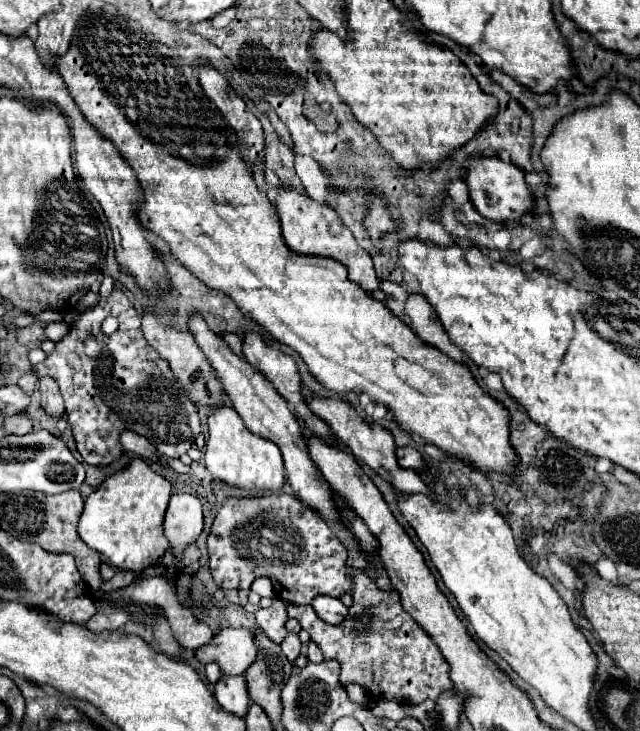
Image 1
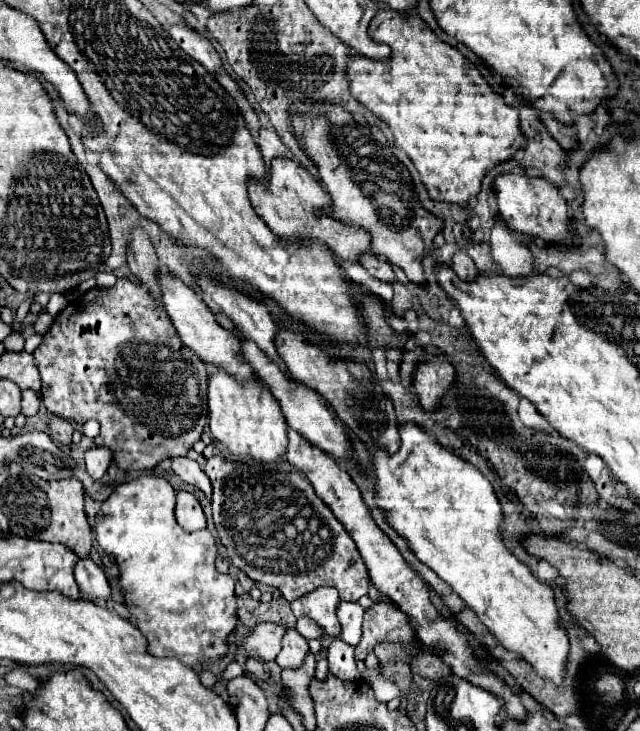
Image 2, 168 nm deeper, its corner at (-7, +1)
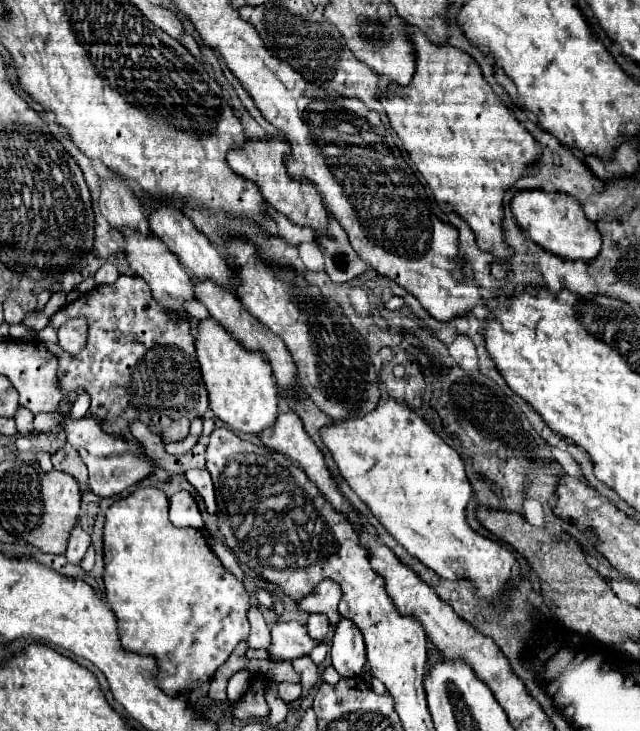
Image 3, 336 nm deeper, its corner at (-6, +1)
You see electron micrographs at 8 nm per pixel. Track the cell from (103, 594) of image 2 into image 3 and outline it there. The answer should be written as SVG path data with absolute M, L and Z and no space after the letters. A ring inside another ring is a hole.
M74 525L74 531L70 531L70 541L68 541L68 549L66 549L66 559L68 559L70 563L80 563L80 559L84 557L88 545L90 545L90 535L88 535L80 525Z

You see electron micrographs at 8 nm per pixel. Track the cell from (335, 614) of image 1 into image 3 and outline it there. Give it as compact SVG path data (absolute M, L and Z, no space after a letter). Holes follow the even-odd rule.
M340 619L332 643L332 667L342 677L358 677L366 665L366 647L364 639L350 619Z

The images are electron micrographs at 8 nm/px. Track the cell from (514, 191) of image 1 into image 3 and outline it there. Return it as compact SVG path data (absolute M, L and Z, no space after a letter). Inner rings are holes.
M522 191L512 199L512 213L524 233L528 233L544 251L570 261L592 261L598 257L602 239L596 225L586 219L582 205L574 197L564 193Z

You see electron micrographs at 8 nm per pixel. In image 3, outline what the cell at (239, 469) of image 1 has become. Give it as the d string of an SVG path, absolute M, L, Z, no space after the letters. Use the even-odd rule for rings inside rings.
M214 317L200 319L194 335L196 359L208 389L210 407L228 429L258 435L262 429L272 427L278 415L278 389L266 355L242 347Z

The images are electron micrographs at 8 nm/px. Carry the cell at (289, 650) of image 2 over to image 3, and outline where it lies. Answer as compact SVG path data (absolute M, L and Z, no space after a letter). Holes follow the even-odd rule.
M300 657L300 659L294 659L292 661L292 667L294 671L300 675L300 683L302 684L302 694L298 700L293 703L296 710L301 707L302 701L312 693L314 685L318 683L318 667L314 665L314 661L310 657Z

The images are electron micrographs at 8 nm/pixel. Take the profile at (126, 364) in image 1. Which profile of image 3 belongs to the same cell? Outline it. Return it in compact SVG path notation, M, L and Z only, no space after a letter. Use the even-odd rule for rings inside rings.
M120 275L120 277L116 279L116 283L112 283L112 285L98 285L98 287L92 289L90 293L82 293L74 303L62 307L62 309L50 319L48 327L42 329L42 333L38 333L38 335L40 335L40 341L60 359L60 369L58 369L58 373L60 373L60 385L62 385L62 389L64 389L64 391L78 391L78 393L88 391L90 397L92 397L90 415L96 417L96 419L100 419L100 421L102 421L102 427L104 427L108 433L126 435L126 429L128 429L128 423L130 423L130 421L142 421L142 423L146 423L146 425L158 423L158 425L162 427L162 439L164 439L164 443L182 441L182 439L188 435L188 427L190 427L192 419L202 417L202 415L206 413L206 409L208 409L206 387L204 387L204 383L202 383L202 373L200 373L200 367L198 367L198 359L196 359L196 351L194 351L194 337L192 337L192 331L190 331L188 319L170 319L170 315L166 315L166 309L164 309L164 307L158 307L158 303L154 303L154 297L152 297L152 293L150 293L148 283L146 283L144 279L140 279L140 277ZM74 317L84 317L84 319L88 321L88 325L90 325L90 327L88 327L88 343L86 343L86 347L84 347L78 355L66 353L66 351L58 345L58 337L56 337L56 329L58 329L62 323L66 323L68 319L74 319Z

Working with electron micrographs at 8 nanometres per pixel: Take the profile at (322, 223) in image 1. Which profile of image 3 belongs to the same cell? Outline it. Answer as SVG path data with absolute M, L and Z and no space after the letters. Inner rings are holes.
M278 134L273 137L268 136L264 141L258 139L258 141L248 141L242 147L232 147L226 159L230 169L234 169L244 179L256 183L264 201L272 205L276 211L284 213L292 223L310 227L314 231L324 231L328 227L328 215L326 215L326 209L322 207L322 199L314 191L312 183L306 183L306 179L292 179L288 175L284 165L288 151L290 151L288 141L282 134Z

